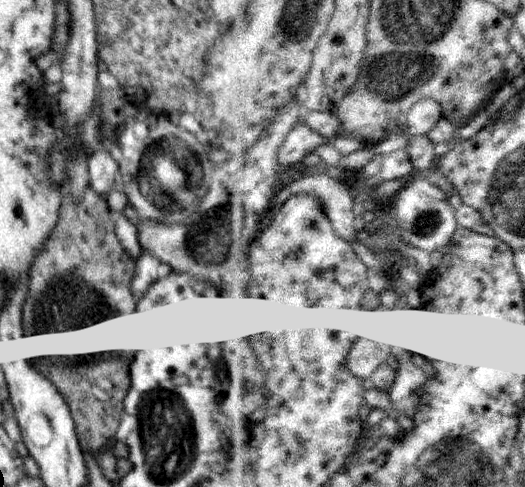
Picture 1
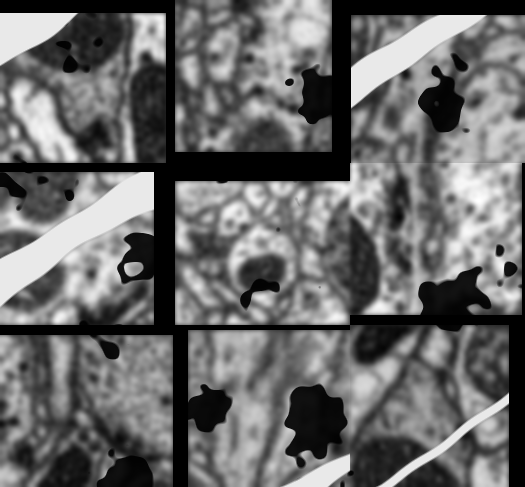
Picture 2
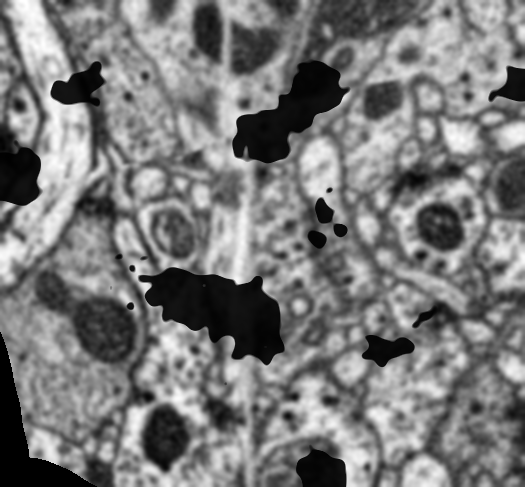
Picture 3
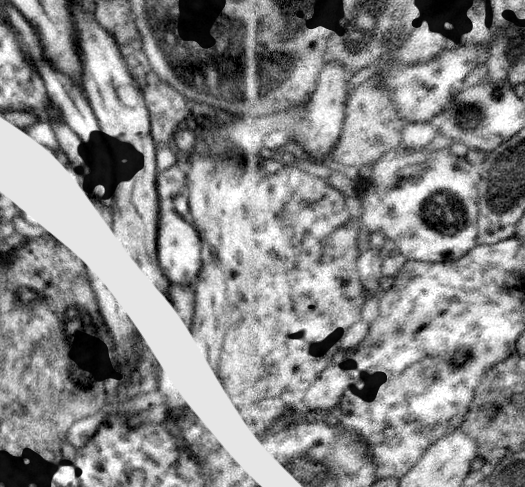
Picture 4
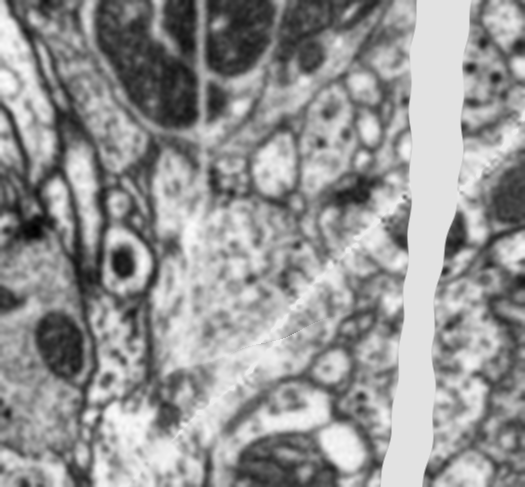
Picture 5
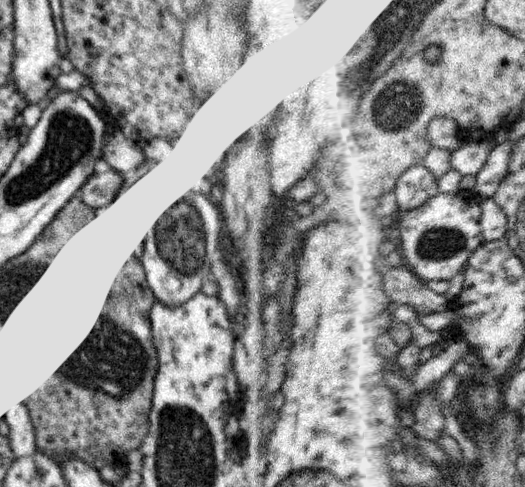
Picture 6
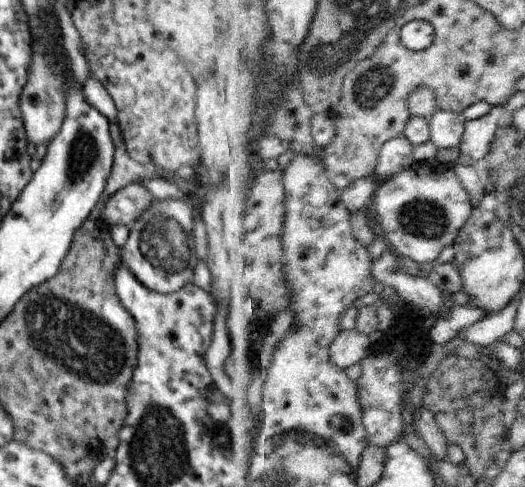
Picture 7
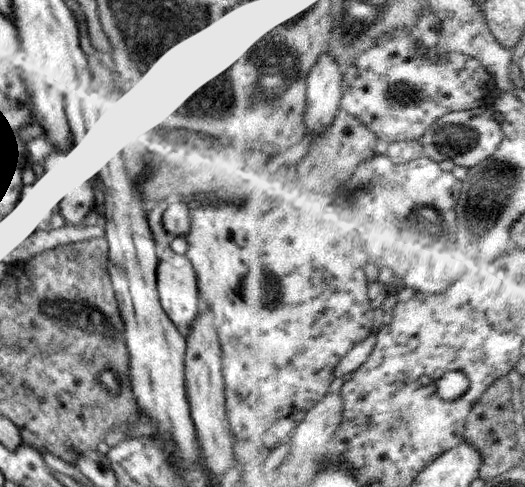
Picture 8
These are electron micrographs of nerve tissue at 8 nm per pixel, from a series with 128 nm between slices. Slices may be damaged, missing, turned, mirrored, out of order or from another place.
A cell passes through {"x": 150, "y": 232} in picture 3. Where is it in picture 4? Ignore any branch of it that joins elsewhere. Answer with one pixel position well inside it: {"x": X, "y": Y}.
{"x": 179, "y": 245}

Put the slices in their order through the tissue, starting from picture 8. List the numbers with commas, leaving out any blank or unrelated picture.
8, 4, 5, 3, 7, 6, 2, 1

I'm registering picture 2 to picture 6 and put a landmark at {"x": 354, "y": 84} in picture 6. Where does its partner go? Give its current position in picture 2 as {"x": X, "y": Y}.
{"x": 348, "y": 397}

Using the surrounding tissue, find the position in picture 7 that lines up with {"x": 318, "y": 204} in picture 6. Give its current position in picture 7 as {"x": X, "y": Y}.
{"x": 295, "y": 162}

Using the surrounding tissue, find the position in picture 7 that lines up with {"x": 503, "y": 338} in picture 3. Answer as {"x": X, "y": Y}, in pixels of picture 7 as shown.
{"x": 490, "y": 328}

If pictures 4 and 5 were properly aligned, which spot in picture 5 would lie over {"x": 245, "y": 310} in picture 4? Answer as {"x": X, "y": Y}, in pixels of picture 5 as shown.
{"x": 196, "y": 331}

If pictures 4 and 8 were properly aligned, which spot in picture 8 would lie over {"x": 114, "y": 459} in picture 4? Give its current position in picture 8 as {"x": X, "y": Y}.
{"x": 154, "y": 464}

